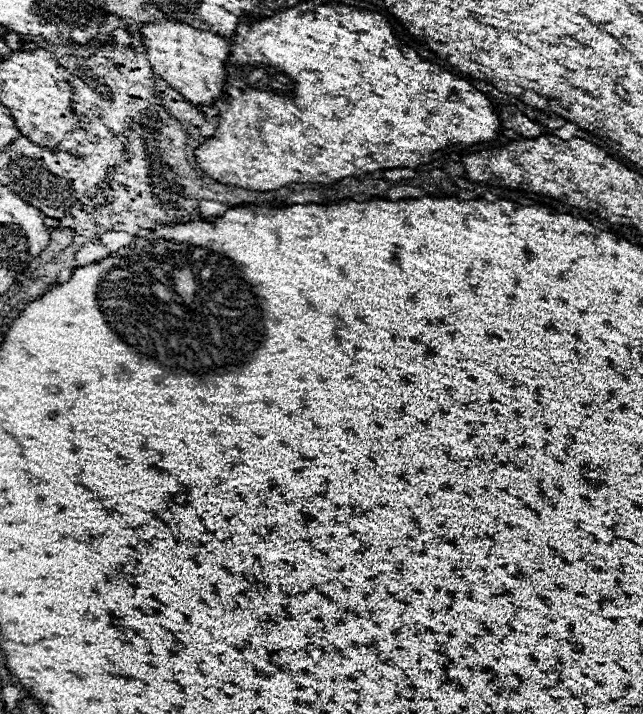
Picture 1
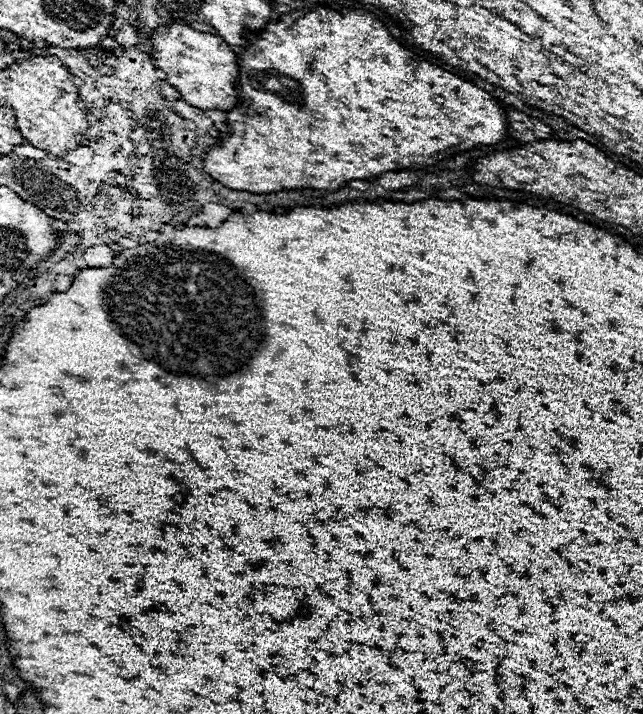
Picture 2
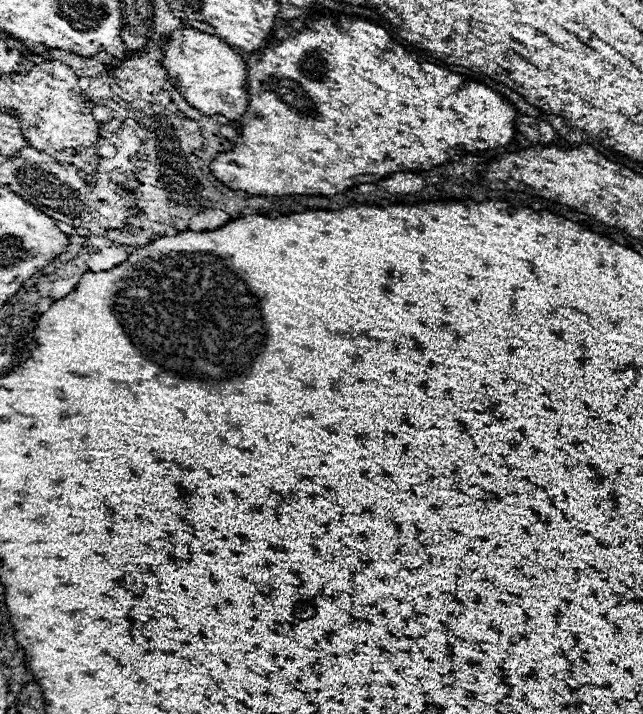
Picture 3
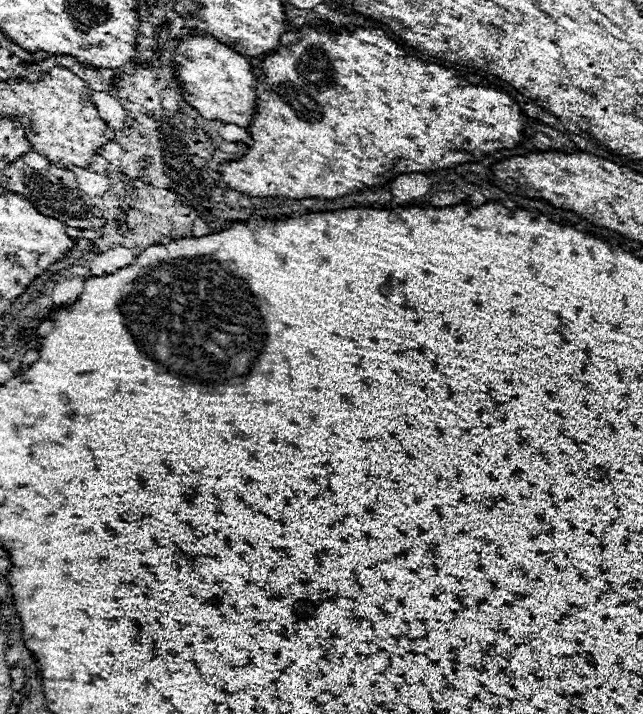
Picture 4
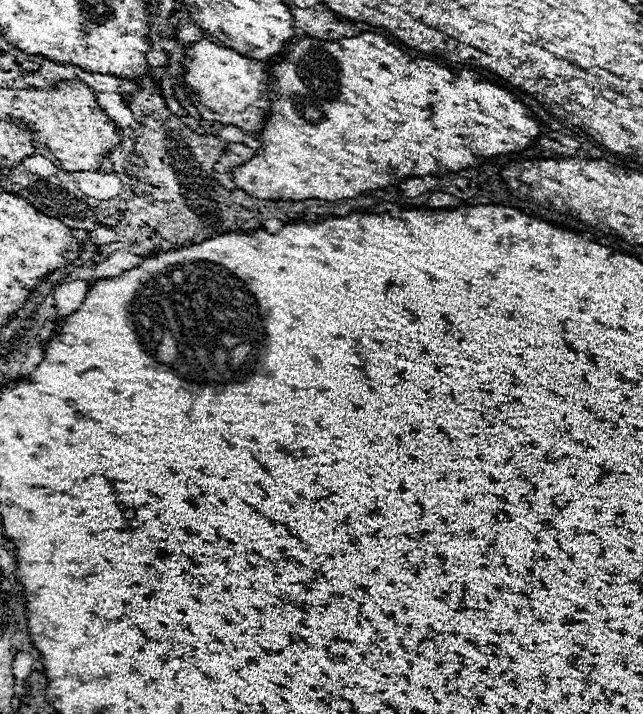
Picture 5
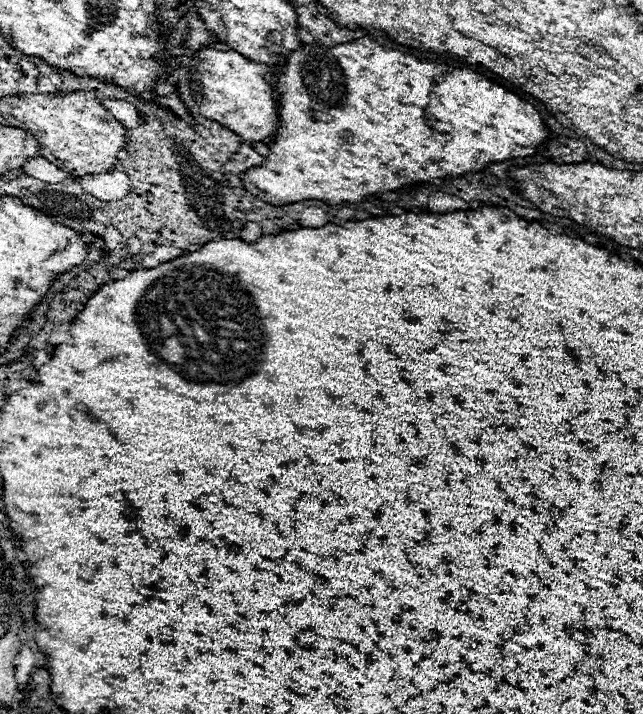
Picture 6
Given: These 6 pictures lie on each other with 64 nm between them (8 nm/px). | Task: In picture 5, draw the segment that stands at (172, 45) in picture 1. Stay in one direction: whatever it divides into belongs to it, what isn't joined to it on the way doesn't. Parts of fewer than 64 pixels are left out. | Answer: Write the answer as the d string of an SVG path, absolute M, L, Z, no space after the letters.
M206 38L194 42L184 54L184 84L188 100L198 108L204 120L216 120L222 124L234 124L250 134L262 130L264 112L268 110L266 96L266 64L250 60L236 50L222 48Z

